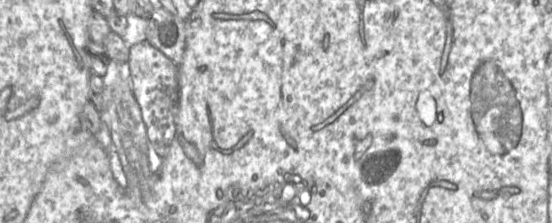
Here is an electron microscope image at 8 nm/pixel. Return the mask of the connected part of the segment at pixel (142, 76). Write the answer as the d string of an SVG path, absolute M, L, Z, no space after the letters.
M146 40L129 47L128 66L134 96L140 106L147 136L156 153L165 157L176 133L179 111L178 66Z

